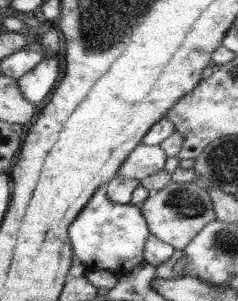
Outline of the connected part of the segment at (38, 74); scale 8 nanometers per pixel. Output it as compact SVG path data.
M48 54L29 73L22 75L17 80L17 85L24 98L29 103L37 105L50 95L58 77L60 77L60 61L52 54Z

